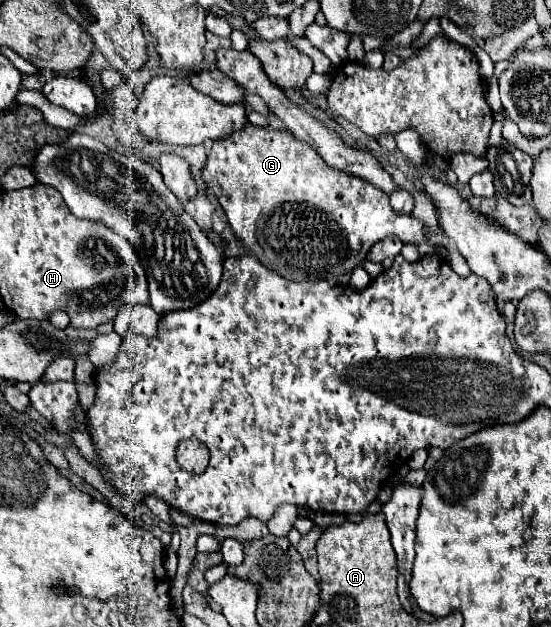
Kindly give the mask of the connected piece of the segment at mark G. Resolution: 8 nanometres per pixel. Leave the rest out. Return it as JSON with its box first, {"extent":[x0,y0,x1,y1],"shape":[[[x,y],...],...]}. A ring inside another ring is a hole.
{"extent":[201,126,427,286],"shape":[[[247,126],[245,130],[237,132],[237,134],[231,134],[229,138],[221,138],[221,140],[215,140],[213,142],[213,148],[207,156],[207,164],[205,168],[201,170],[201,180],[205,184],[205,188],[217,198],[217,202],[221,204],[221,208],[225,210],[227,214],[227,222],[231,226],[231,230],[237,234],[237,238],[243,240],[243,244],[247,248],[251,248],[255,252],[255,256],[265,264],[265,268],[277,272],[279,276],[287,278],[287,280],[311,280],[311,282],[319,282],[319,280],[325,280],[329,282],[331,286],[347,286],[349,282],[349,274],[355,270],[357,264],[361,264],[367,256],[367,252],[371,250],[371,246],[375,242],[379,242],[381,238],[387,238],[387,236],[397,236],[403,244],[421,244],[427,240],[427,226],[415,218],[413,214],[397,214],[391,204],[389,204],[389,194],[385,194],[383,190],[375,188],[373,184],[365,182],[363,178],[357,178],[353,174],[347,174],[347,172],[341,172],[333,166],[329,166],[311,146],[305,146],[305,142],[299,142],[297,138],[293,138],[293,134],[289,134],[287,130],[275,130],[271,126],[265,126],[265,128],[257,128],[257,126]]]}

